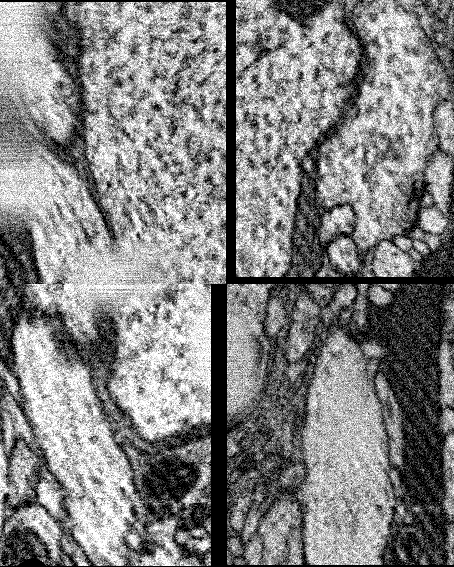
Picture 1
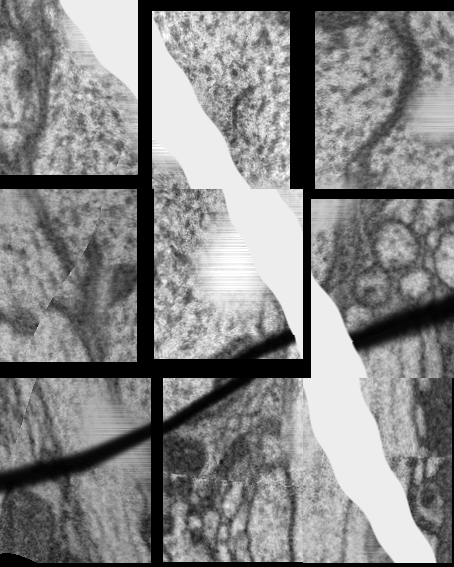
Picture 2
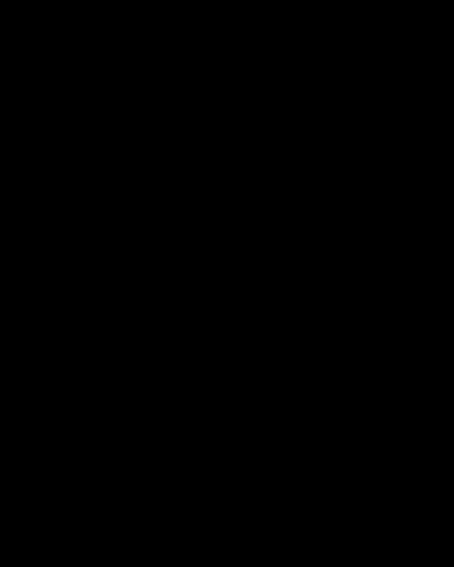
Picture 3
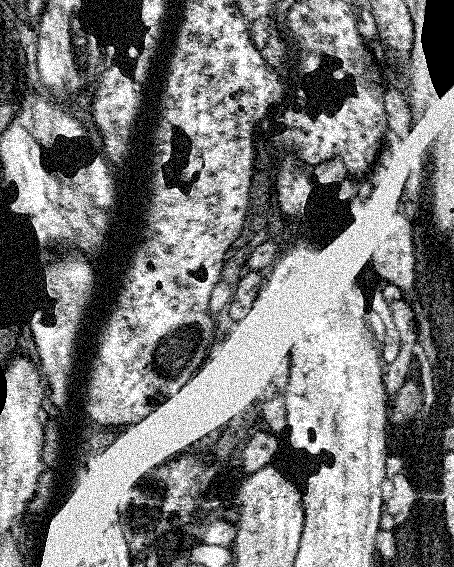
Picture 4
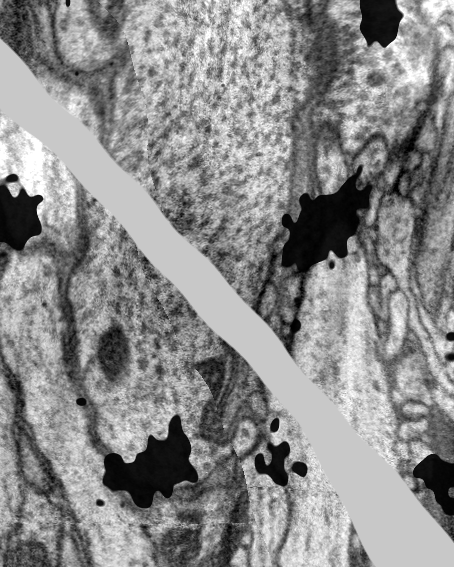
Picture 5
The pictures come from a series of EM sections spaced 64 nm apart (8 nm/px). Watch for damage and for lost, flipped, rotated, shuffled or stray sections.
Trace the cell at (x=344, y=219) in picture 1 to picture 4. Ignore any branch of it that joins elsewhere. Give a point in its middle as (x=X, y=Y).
(x=328, y=176)

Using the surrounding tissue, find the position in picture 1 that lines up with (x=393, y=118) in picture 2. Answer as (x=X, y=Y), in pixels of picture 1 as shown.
(x=338, y=116)

